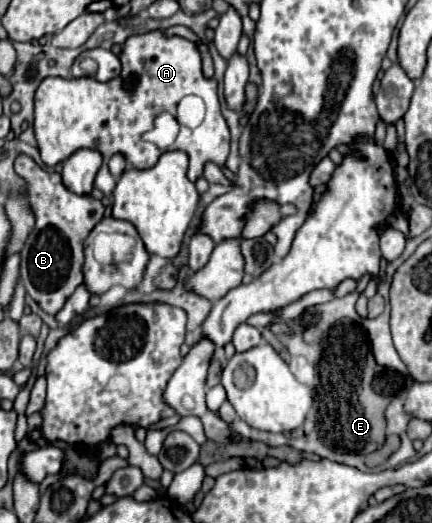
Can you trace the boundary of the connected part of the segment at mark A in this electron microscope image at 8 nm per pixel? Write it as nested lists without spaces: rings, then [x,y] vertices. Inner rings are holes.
[[[161,30],[149,34],[131,36],[121,54],[121,76],[99,82],[95,78],[45,78],[35,94],[35,140],[41,152],[41,160],[47,166],[65,162],[77,148],[93,148],[109,160],[113,154],[123,152],[133,168],[151,168],[165,152],[153,142],[145,142],[141,136],[155,126],[155,116],[161,112],[175,112],[179,100],[187,94],[201,96],[207,106],[205,120],[187,127],[179,124],[179,136],[167,150],[185,150],[189,154],[189,180],[195,182],[203,174],[205,162],[225,164],[229,154],[229,128],[219,110],[217,82],[209,80],[201,72],[201,54],[197,46],[181,36],[165,38]],[[137,76],[139,84],[133,92],[123,88],[123,80]]]

